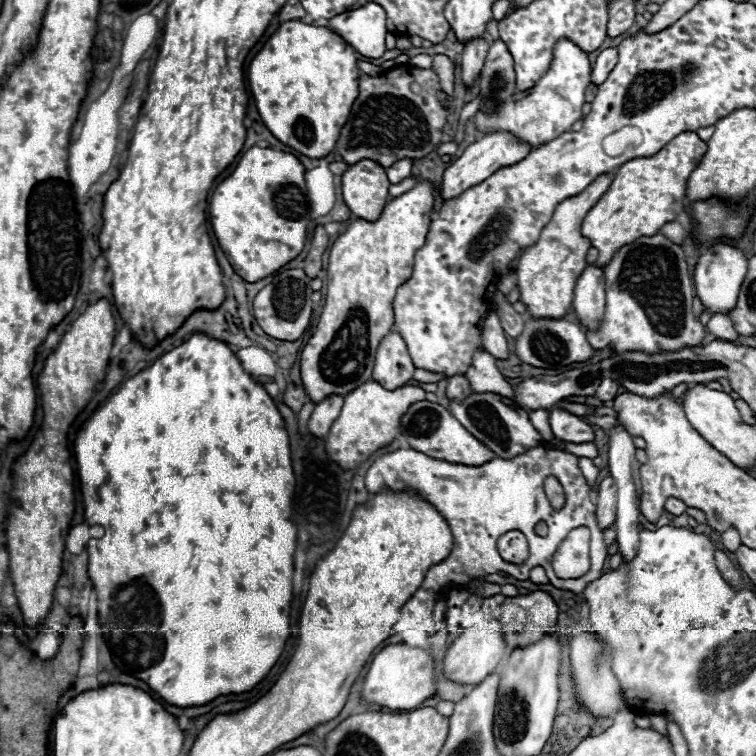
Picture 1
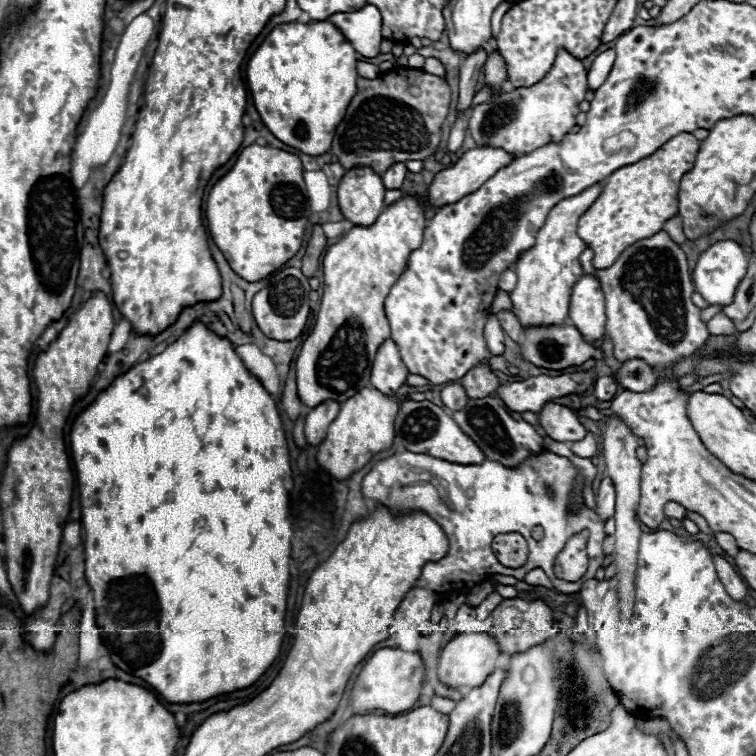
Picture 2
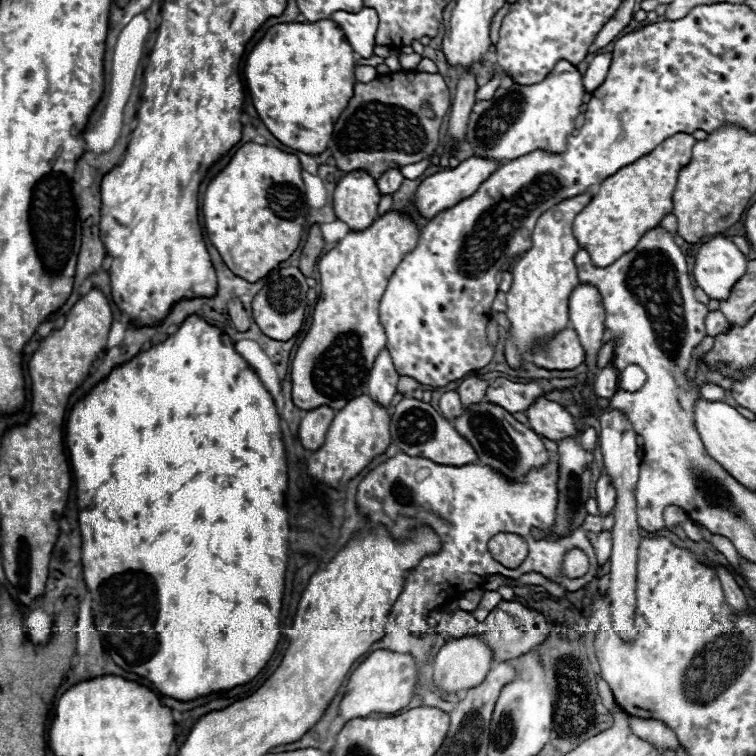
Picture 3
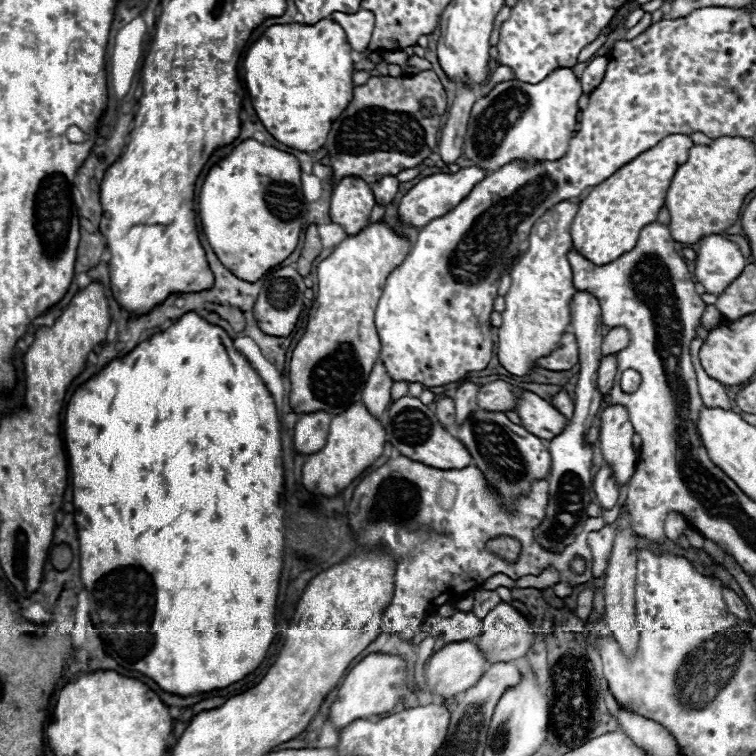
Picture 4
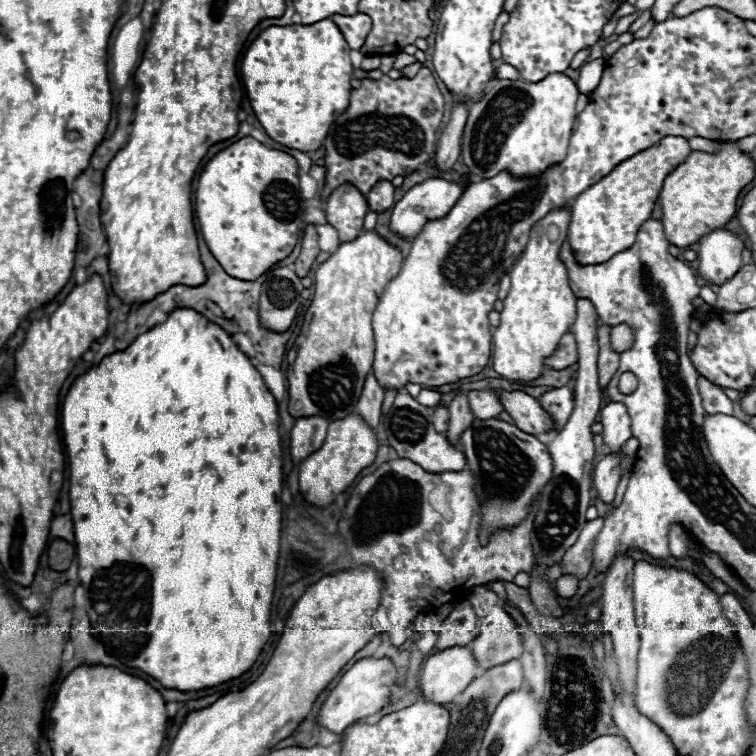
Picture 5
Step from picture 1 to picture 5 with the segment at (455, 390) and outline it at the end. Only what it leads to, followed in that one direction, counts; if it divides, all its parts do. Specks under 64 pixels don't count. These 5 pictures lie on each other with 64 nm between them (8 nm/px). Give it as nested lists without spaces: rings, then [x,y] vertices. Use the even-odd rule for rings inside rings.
[[[436,408],[436,412],[432,414],[432,426],[438,434],[444,434],[448,430],[448,408]]]

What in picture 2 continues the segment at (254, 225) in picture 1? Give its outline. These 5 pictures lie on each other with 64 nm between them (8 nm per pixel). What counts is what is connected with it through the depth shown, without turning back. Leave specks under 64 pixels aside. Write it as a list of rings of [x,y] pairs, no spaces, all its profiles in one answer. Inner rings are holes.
[[[250,144],[246,146],[234,166],[210,188],[206,196],[206,224],[208,232],[214,240],[214,244],[220,248],[228,264],[240,278],[248,282],[258,282],[266,278],[270,272],[280,268],[284,262],[288,262],[302,246],[304,238],[304,228],[308,222],[308,216],[312,214],[306,198],[306,186],[302,178],[302,162],[296,154],[278,150],[278,148],[268,148],[268,146],[258,146]]]

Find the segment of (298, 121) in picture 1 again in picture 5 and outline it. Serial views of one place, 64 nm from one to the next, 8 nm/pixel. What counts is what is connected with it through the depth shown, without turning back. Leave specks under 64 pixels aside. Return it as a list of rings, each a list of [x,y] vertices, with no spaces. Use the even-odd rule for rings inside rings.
[[[326,18],[324,22],[316,22],[312,26],[270,26],[246,48],[240,66],[242,82],[258,122],[274,142],[304,152],[322,146],[332,122],[348,108],[348,98],[352,90],[350,80],[354,70],[348,54],[350,48],[342,32],[330,18]]]

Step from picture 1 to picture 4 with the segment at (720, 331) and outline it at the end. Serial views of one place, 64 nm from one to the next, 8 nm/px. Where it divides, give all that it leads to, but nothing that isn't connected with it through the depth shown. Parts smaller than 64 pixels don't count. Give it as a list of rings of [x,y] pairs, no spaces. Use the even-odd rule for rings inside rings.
[[[706,306],[700,320],[702,320],[702,324],[704,324],[706,330],[712,330],[718,322],[722,322],[722,314],[714,306]]]

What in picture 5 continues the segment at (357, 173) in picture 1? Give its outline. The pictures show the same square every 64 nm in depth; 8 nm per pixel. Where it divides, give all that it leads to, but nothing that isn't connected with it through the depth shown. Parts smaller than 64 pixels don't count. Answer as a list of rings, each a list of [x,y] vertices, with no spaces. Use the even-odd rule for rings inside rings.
[[[342,184],[336,188],[324,206],[326,222],[338,230],[338,240],[352,242],[362,234],[364,216],[368,212],[366,198],[350,184]]]

